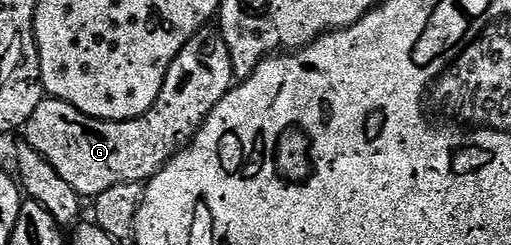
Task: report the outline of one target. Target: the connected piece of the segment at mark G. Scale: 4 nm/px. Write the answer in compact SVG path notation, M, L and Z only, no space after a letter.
M204 26L195 31L189 42L185 42L179 57L169 66L157 102L153 102L153 106L145 114L132 120L98 120L81 114L81 110L77 110L77 106L69 102L44 98L27 120L25 140L47 159L53 170L57 170L57 174L65 178L65 182L69 182L74 192L78 192L83 198L94 198L101 194L101 190L109 190L109 186L138 184L150 180L190 141L213 110L213 106L217 106L219 99L232 88L235 79L236 74L229 58L229 46L225 46L222 32L218 27Z

